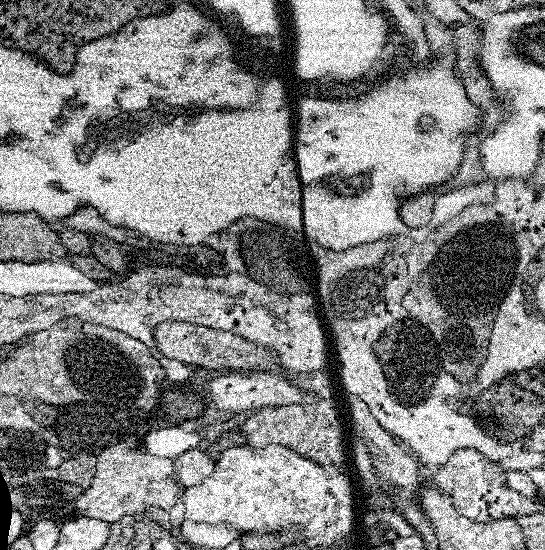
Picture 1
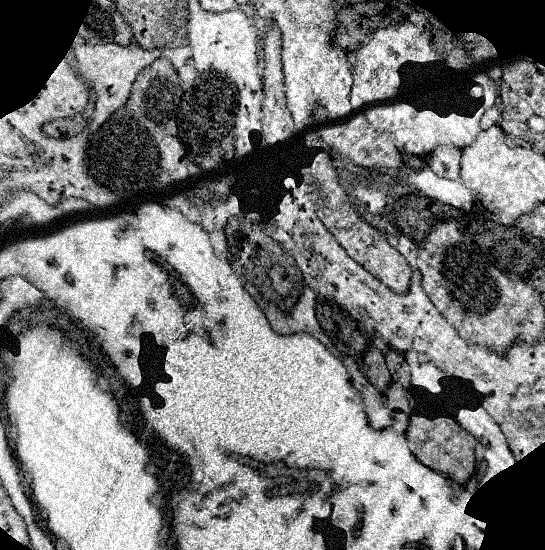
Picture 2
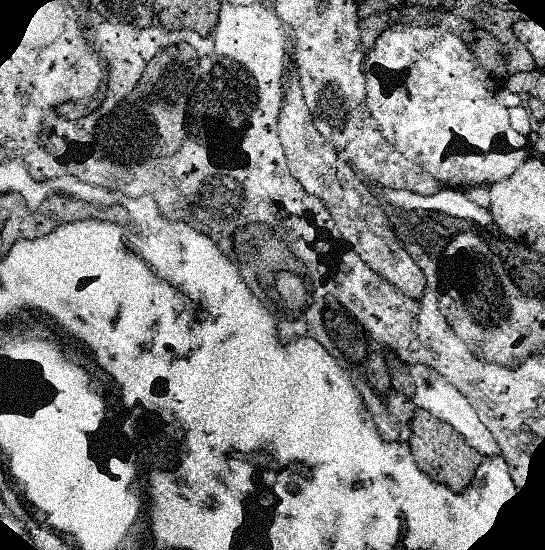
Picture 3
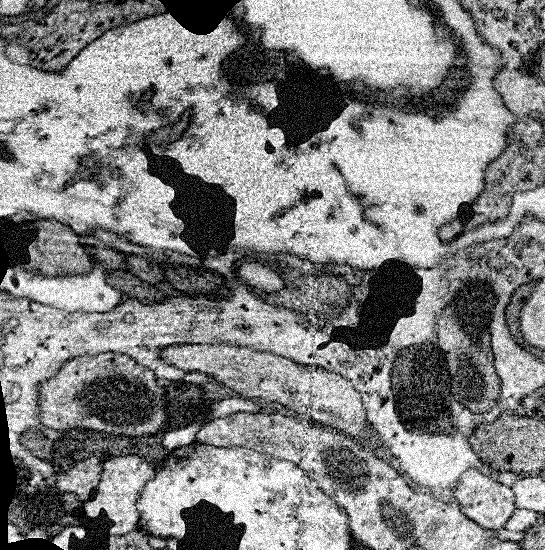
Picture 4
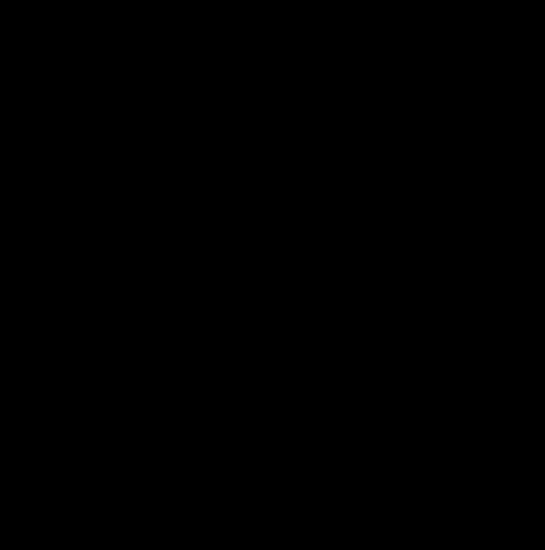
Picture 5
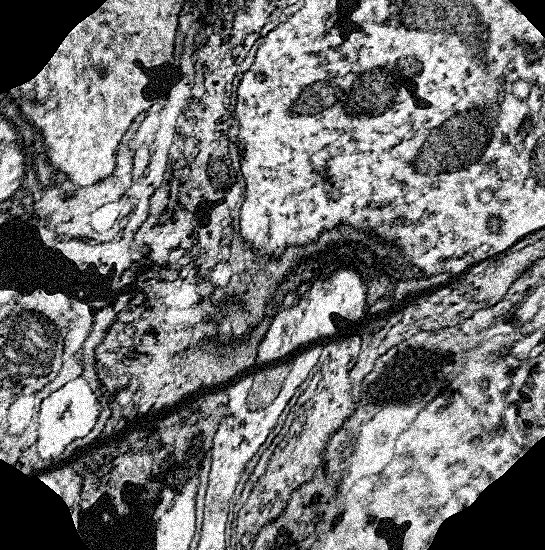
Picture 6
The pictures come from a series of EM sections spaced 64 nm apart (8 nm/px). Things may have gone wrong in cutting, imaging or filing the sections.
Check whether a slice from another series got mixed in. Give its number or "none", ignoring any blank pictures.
6

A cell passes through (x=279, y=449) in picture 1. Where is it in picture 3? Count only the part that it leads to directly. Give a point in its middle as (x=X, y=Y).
(x=435, y=101)

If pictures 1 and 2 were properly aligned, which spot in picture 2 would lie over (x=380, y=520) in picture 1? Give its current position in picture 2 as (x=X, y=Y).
(x=321, y=2)

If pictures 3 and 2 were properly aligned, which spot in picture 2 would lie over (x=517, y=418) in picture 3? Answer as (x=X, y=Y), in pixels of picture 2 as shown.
(x=513, y=393)

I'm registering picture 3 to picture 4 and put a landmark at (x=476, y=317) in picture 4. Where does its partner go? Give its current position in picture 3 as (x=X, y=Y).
(x=133, y=119)

